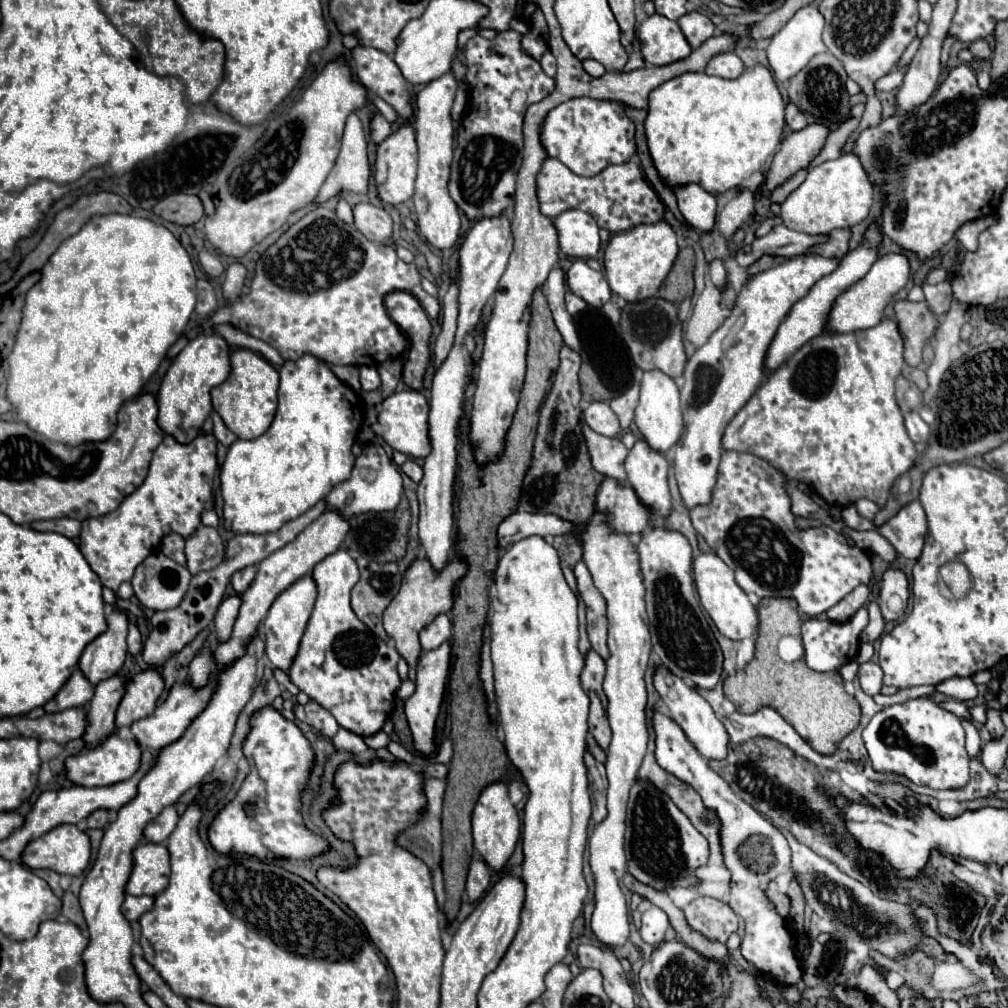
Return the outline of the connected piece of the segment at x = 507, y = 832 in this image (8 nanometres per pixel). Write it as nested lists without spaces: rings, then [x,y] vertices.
[[[504,782],[488,784],[474,808],[472,814],[472,830],[474,830],[474,848],[486,860],[492,870],[502,870],[506,860],[512,856],[514,846],[520,838],[520,818],[514,804],[508,798],[508,786]]]

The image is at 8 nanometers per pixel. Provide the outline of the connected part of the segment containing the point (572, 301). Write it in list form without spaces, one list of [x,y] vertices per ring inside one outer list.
[[[566,292],[566,310],[568,310],[572,316],[578,314],[578,312],[582,312],[586,306],[588,306],[588,304],[586,304],[582,298],[578,298],[578,296],[572,294],[572,292]]]

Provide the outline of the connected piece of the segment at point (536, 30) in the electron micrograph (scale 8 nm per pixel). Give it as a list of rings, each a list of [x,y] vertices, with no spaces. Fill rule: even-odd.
[[[536,10],[528,24],[530,24],[530,32],[522,38],[522,48],[532,58],[540,60],[540,56],[548,50],[548,26],[546,26],[544,14],[540,10]]]

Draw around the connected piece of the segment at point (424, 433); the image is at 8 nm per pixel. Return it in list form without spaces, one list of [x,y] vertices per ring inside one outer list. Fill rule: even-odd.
[[[402,390],[394,392],[382,402],[382,410],[378,414],[378,422],[384,426],[384,442],[390,444],[390,448],[414,456],[424,458],[430,452],[430,440],[428,440],[428,400],[418,390]]]

